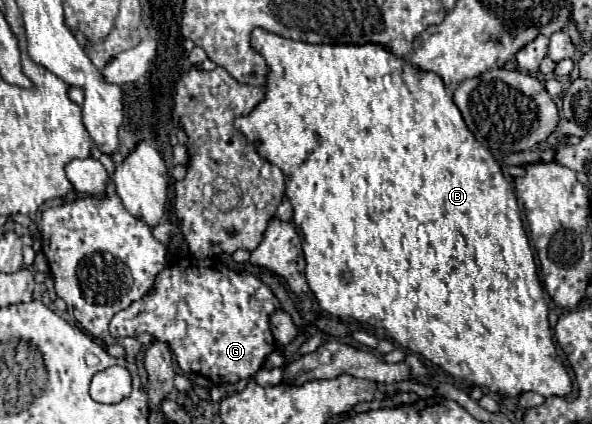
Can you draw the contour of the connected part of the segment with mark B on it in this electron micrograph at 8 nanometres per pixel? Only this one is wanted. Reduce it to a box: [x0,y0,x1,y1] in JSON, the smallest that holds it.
[234,28,572,398]

